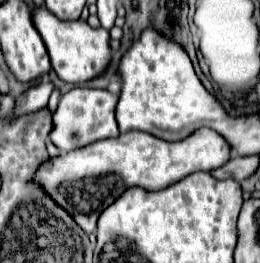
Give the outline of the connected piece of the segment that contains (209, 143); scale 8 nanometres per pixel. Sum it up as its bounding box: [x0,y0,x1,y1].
[31,128,231,234]

